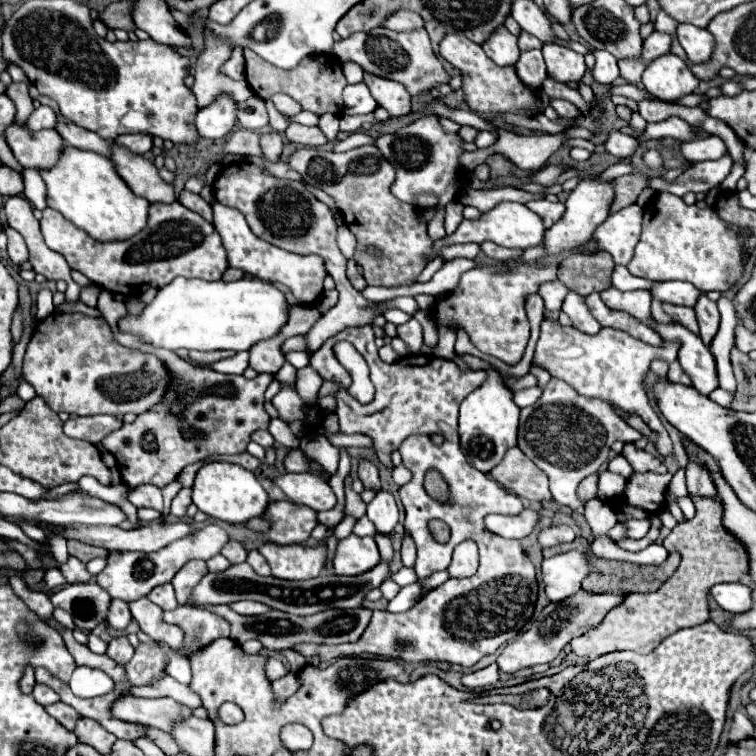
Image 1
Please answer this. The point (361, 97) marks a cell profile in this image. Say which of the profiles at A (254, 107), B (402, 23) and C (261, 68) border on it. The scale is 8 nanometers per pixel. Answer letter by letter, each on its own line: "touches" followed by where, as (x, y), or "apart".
A: apart
B: apart
C: touches (342, 99)

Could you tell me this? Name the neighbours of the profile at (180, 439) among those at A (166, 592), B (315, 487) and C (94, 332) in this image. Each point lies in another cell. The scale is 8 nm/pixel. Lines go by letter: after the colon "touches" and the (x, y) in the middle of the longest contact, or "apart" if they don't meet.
A: apart
B: apart
C: touches (167, 389)

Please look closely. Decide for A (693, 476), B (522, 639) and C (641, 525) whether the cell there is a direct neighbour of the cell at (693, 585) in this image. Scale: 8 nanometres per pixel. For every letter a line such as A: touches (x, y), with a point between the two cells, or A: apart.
A: touches (703, 497)
B: touches (601, 622)
C: apart

